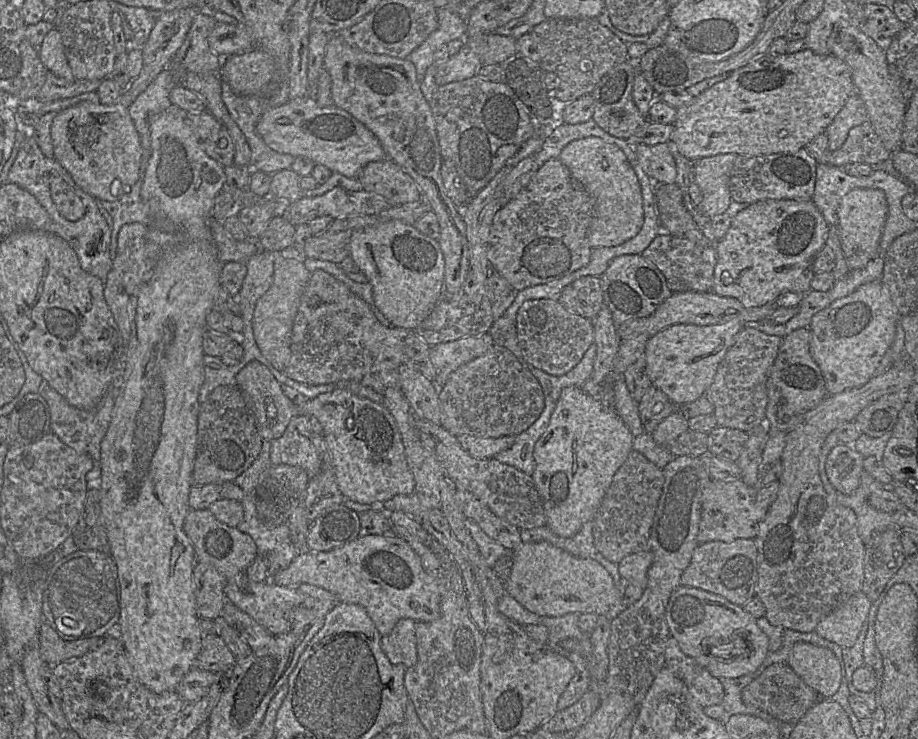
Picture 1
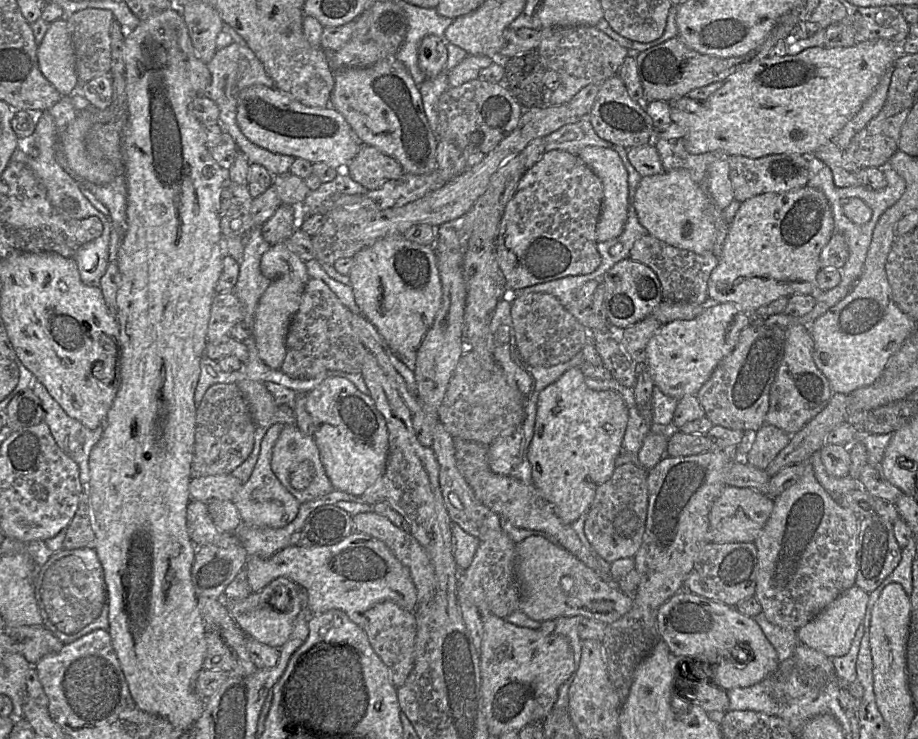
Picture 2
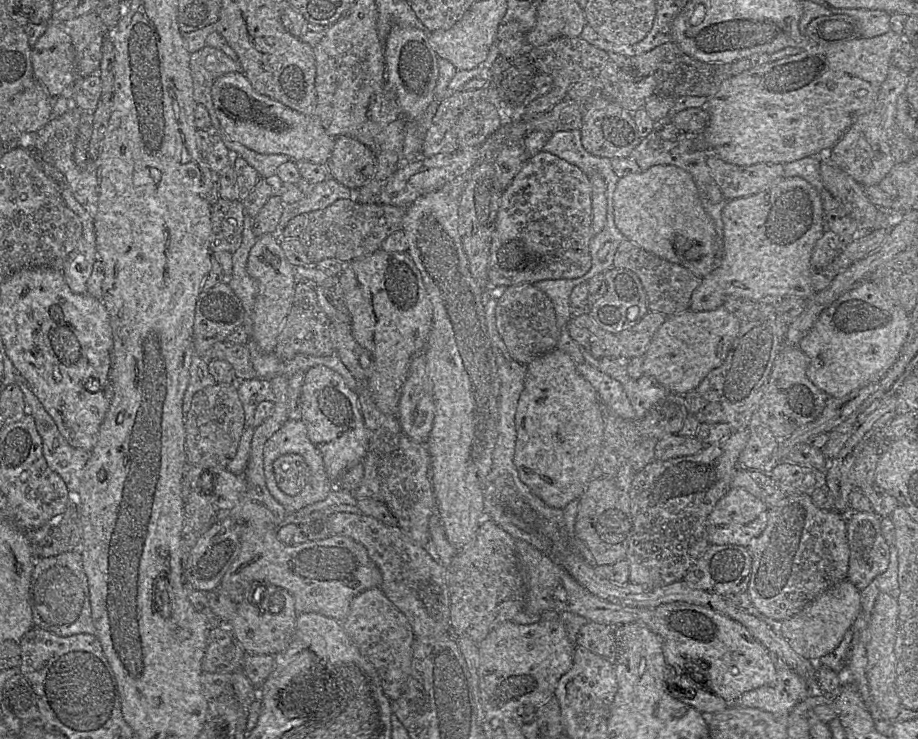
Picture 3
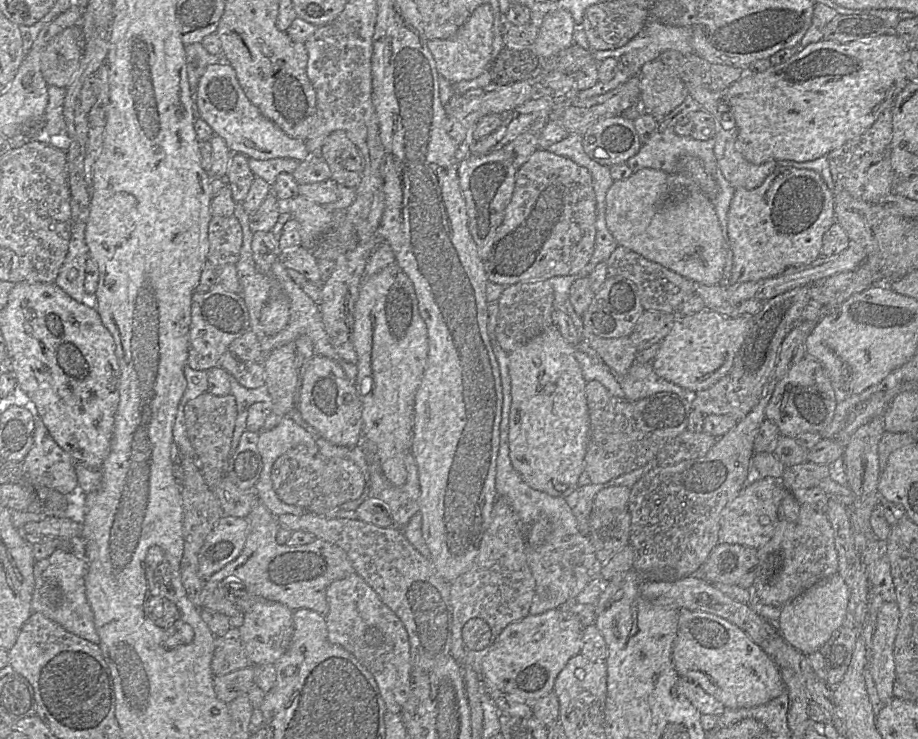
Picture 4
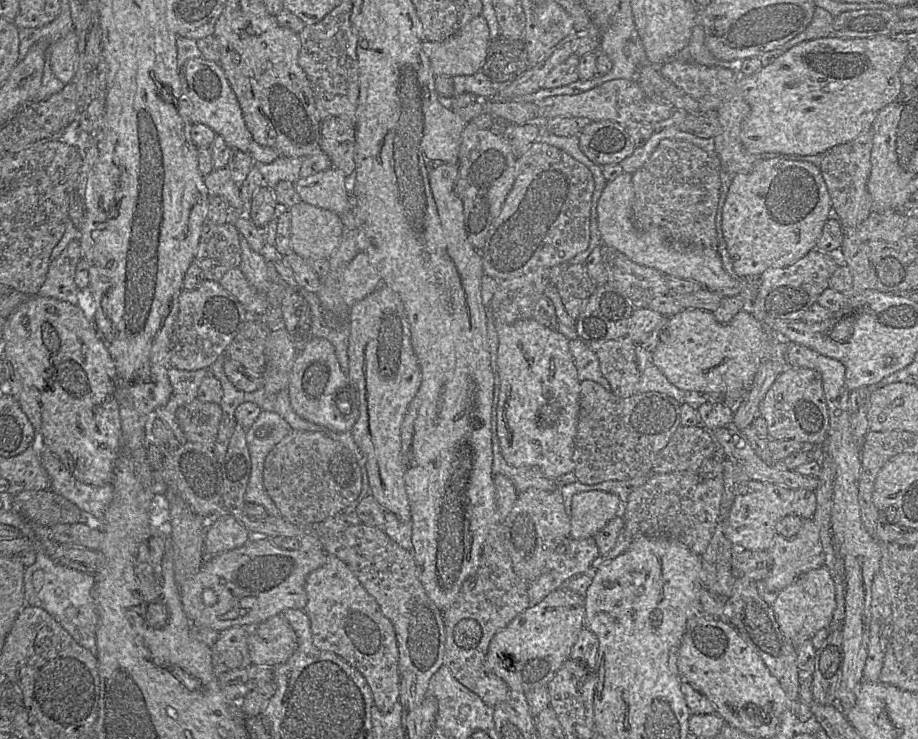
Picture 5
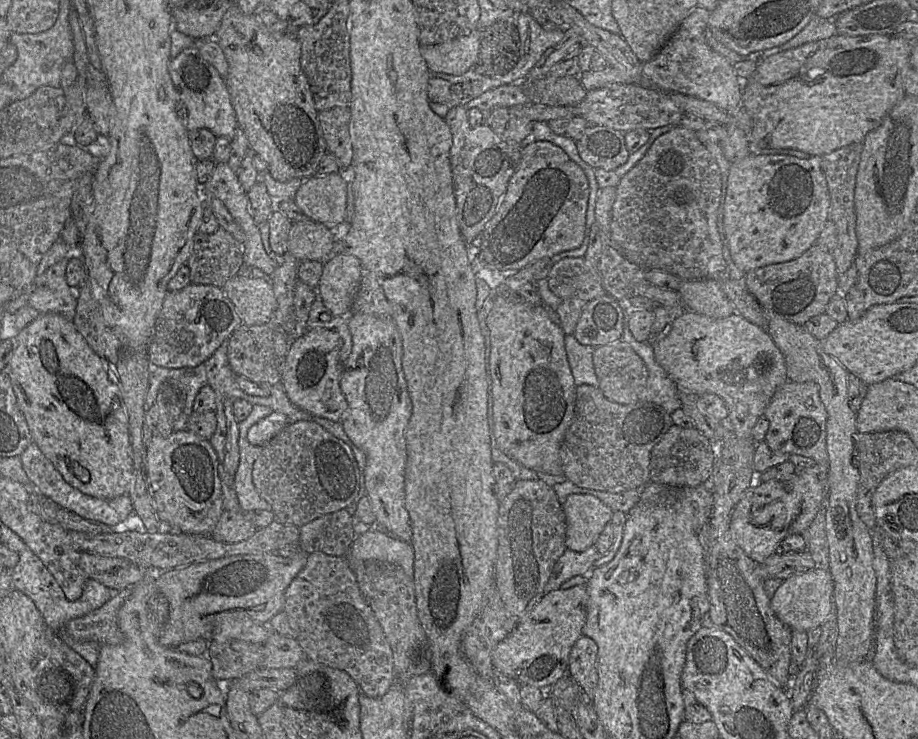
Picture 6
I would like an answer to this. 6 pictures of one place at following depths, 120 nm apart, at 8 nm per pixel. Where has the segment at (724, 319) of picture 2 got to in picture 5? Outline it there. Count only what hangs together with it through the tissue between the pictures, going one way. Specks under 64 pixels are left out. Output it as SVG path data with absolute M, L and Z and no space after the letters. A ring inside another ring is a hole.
M684 309L665 324L665 341L653 351L654 365L676 387L694 396L720 394L726 404L735 407L749 393L764 357L770 353L774 334L767 330L749 311L739 311L727 324L716 320L713 312Z

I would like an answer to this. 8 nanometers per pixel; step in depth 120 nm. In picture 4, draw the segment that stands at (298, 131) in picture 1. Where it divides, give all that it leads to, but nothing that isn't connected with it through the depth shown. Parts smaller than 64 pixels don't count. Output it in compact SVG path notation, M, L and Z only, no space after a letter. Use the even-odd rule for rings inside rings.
M228 63L212 64L206 68L198 82L195 104L198 117L226 142L232 154L243 154L256 160L291 158L299 162L312 154L305 141L289 137L273 121L261 114L245 95L235 70Z

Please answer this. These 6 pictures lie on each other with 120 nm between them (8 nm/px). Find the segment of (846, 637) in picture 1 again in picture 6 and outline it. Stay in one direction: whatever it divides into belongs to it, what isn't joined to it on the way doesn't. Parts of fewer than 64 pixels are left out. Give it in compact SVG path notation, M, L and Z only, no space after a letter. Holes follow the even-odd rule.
M815 567L782 581L772 598L771 608L777 618L792 631L808 632L821 627L833 611L833 579L829 571Z

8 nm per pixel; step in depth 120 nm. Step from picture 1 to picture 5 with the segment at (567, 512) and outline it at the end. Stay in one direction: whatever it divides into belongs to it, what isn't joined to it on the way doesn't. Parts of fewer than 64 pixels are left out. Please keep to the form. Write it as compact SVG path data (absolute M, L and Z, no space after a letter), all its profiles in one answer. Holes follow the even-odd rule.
M534 318L498 325L497 367L500 392L496 406L497 437L507 463L520 468L534 468L547 478L556 479L574 470L574 440L580 408L580 381L569 348L569 340Z

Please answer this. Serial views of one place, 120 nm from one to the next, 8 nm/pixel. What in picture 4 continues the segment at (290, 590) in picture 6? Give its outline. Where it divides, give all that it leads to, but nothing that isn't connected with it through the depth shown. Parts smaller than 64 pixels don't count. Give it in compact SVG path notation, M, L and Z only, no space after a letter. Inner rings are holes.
M356 573L332 582L326 590L329 610L324 616L328 640L350 652L373 675L387 711L399 713L409 697L412 674L408 633L397 615L386 606L378 594Z

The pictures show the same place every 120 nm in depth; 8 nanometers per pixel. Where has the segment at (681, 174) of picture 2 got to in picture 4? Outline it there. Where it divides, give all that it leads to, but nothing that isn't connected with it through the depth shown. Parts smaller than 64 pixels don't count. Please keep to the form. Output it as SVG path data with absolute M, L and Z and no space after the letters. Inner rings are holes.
M642 168L624 180L614 181L605 197L605 221L619 246L647 260L703 285L724 282L725 243L712 201L701 192L691 193L682 202L658 210L661 187L668 174Z

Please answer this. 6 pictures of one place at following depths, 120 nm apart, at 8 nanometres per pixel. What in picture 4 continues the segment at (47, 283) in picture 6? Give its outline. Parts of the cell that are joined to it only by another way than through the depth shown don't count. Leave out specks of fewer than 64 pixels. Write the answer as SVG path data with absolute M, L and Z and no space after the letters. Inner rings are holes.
M77 220L71 231L69 247L54 283L75 301L82 303L89 249L85 241L86 222Z

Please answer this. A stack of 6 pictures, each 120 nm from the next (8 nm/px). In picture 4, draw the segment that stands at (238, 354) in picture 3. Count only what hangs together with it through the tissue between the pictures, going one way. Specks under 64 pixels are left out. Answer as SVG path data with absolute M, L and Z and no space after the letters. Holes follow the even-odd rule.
M227 350L219 359L218 366L231 374L245 388L256 389L265 385L262 363L244 360Z

